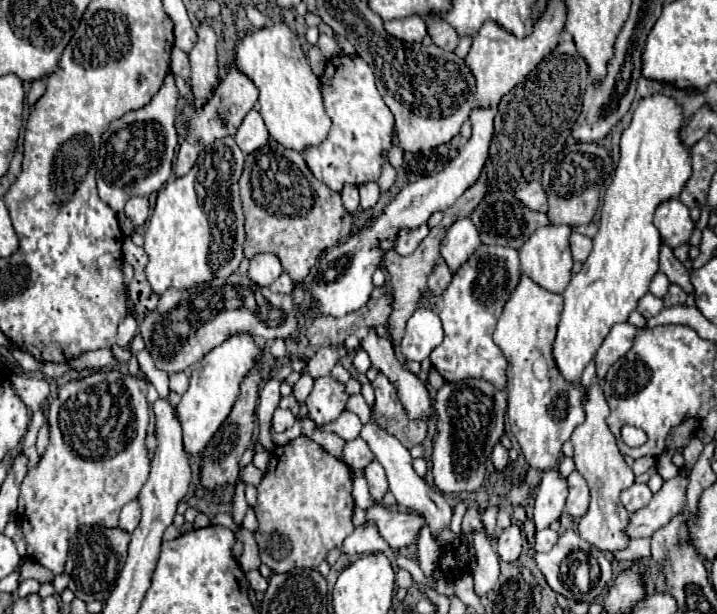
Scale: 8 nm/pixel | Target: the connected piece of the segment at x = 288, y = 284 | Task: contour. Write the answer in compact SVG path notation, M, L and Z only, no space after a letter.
M282 274L272 286L270 286L270 290L272 292L280 292L280 294L290 294L292 290L294 290L294 280L288 276L288 274Z

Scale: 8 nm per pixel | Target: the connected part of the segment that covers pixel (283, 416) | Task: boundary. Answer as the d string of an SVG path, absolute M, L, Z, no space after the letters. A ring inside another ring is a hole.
M276 408L276 412L274 412L274 420L272 420L272 426L274 426L276 432L284 432L284 430L292 428L294 422L296 422L296 418L294 418L294 414L292 414L290 410Z

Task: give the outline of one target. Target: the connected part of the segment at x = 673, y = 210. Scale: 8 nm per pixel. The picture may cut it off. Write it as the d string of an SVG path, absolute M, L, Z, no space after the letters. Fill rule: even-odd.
M678 198L666 200L656 208L654 226L660 230L662 240L670 248L686 244L688 236L694 230L694 222L690 220L690 210Z

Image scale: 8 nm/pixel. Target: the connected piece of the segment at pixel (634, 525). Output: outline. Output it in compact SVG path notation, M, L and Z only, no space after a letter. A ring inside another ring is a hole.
M678 476L678 478L664 482L660 492L654 494L654 498L650 500L648 506L630 514L630 520L628 520L628 526L624 532L630 538L652 536L652 532L656 532L658 528L668 524L668 520L672 520L672 516L686 510L686 486L688 486L686 476Z

